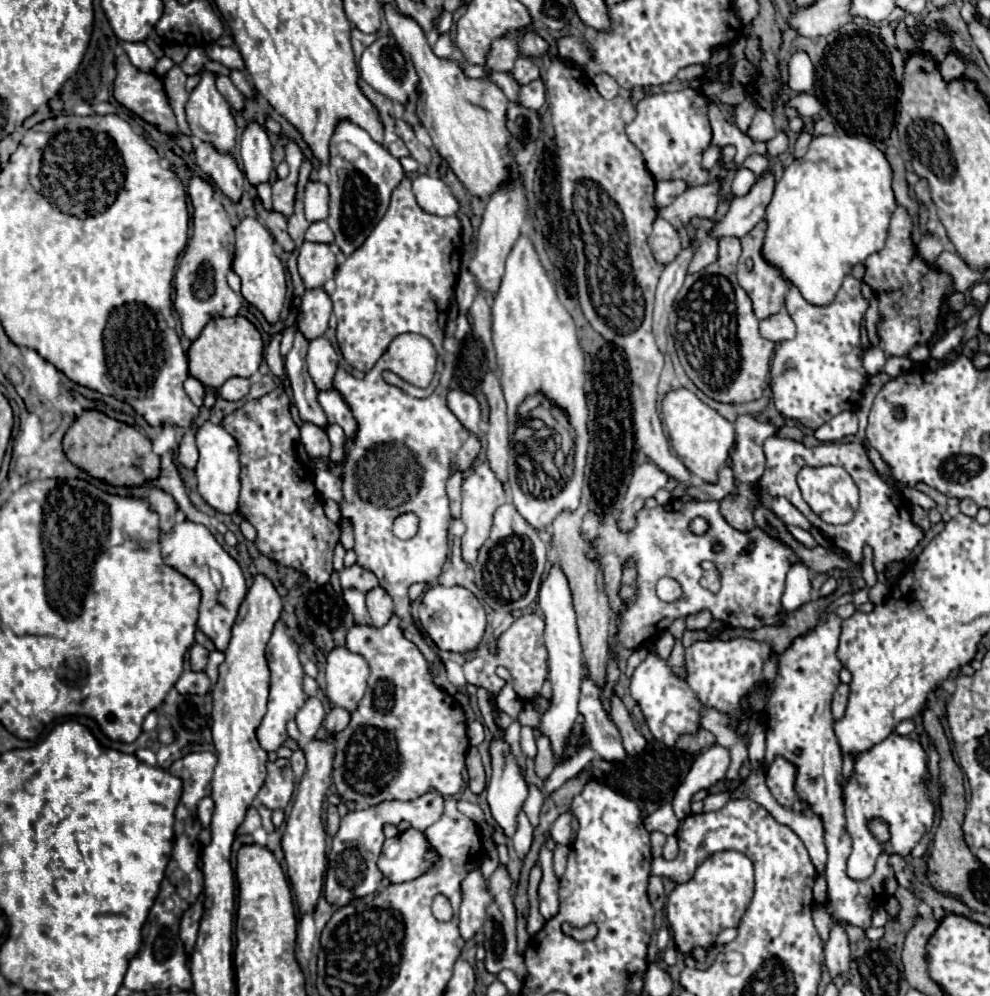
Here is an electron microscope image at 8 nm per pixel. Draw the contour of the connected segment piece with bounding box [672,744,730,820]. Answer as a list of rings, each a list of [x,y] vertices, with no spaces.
[[[714,744],[712,748],[704,750],[690,766],[686,778],[680,782],[676,796],[672,800],[672,808],[676,818],[686,818],[690,814],[690,804],[692,796],[698,790],[706,790],[718,780],[726,776],[726,770],[730,766],[730,752],[724,746]]]

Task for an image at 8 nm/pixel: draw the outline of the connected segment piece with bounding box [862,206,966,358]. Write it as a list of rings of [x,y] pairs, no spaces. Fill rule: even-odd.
[[[896,206],[890,232],[886,238],[886,246],[882,252],[872,254],[864,260],[866,274],[862,278],[864,284],[872,288],[878,298],[878,348],[886,352],[886,358],[892,356],[908,356],[910,350],[918,344],[928,344],[934,332],[938,330],[938,322],[942,318],[942,308],[948,306],[952,312],[960,312],[966,306],[966,296],[954,290],[954,280],[950,274],[940,272],[926,264],[914,242],[912,242],[912,218],[904,206]],[[948,292],[948,298],[942,298]]]

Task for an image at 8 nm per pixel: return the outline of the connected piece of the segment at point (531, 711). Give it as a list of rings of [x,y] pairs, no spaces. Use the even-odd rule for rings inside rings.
[[[524,708],[520,712],[520,724],[538,730],[540,728],[540,712],[536,708]]]

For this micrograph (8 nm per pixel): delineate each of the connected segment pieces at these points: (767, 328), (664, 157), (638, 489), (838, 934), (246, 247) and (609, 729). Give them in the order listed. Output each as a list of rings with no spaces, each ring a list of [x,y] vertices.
[[[782,308],[778,314],[760,322],[760,334],[772,342],[782,342],[796,336],[796,326],[790,314]]]
[[[684,88],[678,92],[662,92],[648,96],[636,104],[638,116],[626,126],[630,142],[642,152],[646,168],[654,180],[672,180],[682,178],[688,186],[700,186],[708,182],[708,172],[702,170],[700,160],[702,152],[710,146],[712,130],[708,124],[708,102],[706,98],[692,90]]]
[[[646,462],[634,468],[632,480],[628,484],[628,492],[624,496],[620,516],[618,516],[618,526],[622,532],[628,532],[632,530],[632,526],[636,526],[636,514],[644,508],[646,498],[654,496],[656,490],[664,488],[668,480],[670,478],[652,462]]]
[[[832,924],[830,940],[826,942],[824,956],[826,956],[826,968],[828,968],[830,976],[832,976],[832,980],[848,970],[850,944],[848,944],[848,936],[846,936],[846,932],[844,932],[844,928],[840,924]]]
[[[244,218],[236,226],[236,256],[232,270],[242,280],[242,296],[256,306],[268,324],[276,324],[286,302],[286,276],[282,262],[274,254],[274,238],[256,218]]]
[[[584,674],[582,684],[580,684],[580,702],[578,702],[578,712],[584,716],[584,728],[590,738],[590,746],[598,752],[602,760],[608,762],[624,762],[626,750],[622,746],[620,732],[616,726],[608,720],[608,714],[604,712],[600,698],[598,698],[600,688]]]

